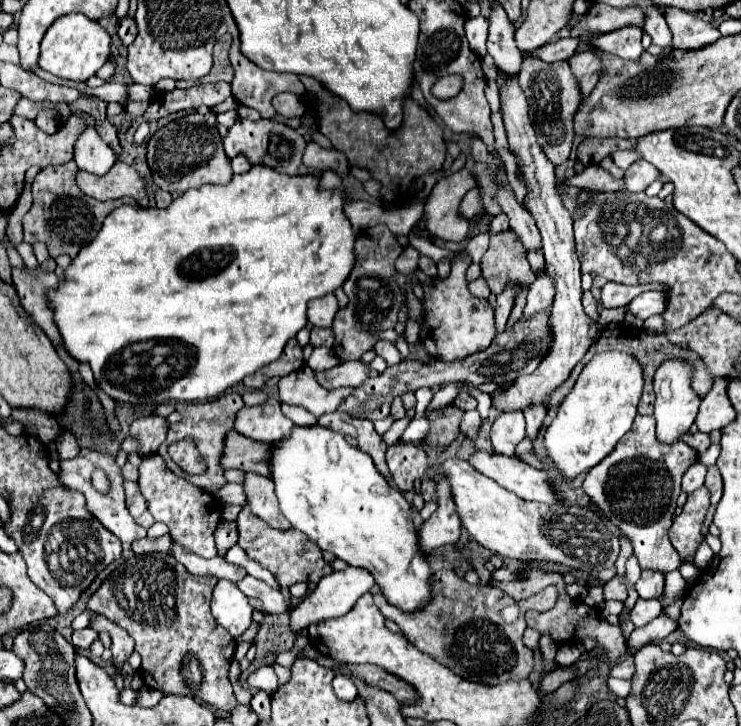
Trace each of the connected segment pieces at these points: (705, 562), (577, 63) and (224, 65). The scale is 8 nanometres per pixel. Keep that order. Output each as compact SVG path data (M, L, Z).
M704 540L699 545L695 556L694 556L694 565L698 568L706 569L710 565L710 561L713 559L714 553Z
M578 51L568 59L568 65L580 85L582 99L586 99L590 95L590 91L594 89L594 85L598 83L598 77L602 71L600 61L594 57L592 51Z
M224 35L216 41L214 45L214 67L212 71L202 77L200 81L202 83L218 83L218 81L232 81L232 65L230 65L230 59L228 59L228 49L230 49L230 41L232 37L230 35Z

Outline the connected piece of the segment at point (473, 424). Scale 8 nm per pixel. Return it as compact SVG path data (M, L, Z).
M478 409L466 411L464 417L462 417L462 423L460 423L460 431L464 435L468 435L468 437L476 437L478 427L480 427L480 413L478 413Z

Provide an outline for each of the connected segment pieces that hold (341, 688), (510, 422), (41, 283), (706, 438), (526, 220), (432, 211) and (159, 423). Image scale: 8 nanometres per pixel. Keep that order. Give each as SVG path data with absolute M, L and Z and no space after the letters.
M336 675L334 677L334 693L342 701L354 701L354 697L358 695L356 685L348 677L344 677L344 675Z
M520 411L498 415L492 425L490 437L492 437L492 445L496 451L514 455L516 443L524 439L524 415Z
M40 267L36 269L12 269L14 287L20 297L20 305L26 309L26 313L32 317L36 325L42 327L42 331L50 337L56 349L66 351L62 345L62 335L58 333L58 327L54 325L52 307L48 303L48 291L58 287L58 279L54 273L44 273Z
M700 431L694 433L694 435L692 435L692 433L682 435L682 441L688 443L692 449L696 449L700 455L702 455L702 453L710 447L710 443L712 443L712 441L710 441L710 435L708 435L708 433L700 433Z
M500 187L498 189L498 203L510 219L510 229L514 229L516 237L522 241L526 251L540 249L542 241L540 241L538 227L534 225L534 219L530 217L530 213L526 213L526 209L516 201L514 193Z
M460 169L434 185L424 203L424 221L430 235L452 241L466 237L470 221L460 215L458 207L464 195L474 187L478 187L478 179L468 169Z
M142 417L132 421L130 425L130 435L136 439L138 443L138 455L146 457L150 453L156 453L158 447L164 443L166 439L166 419L162 417Z

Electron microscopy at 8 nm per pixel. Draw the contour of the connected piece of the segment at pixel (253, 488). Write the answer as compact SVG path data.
M244 473L244 493L248 507L254 515L264 519L268 525L276 529L290 529L290 523L278 509L278 501L274 495L274 483L268 477L256 475L256 473Z

